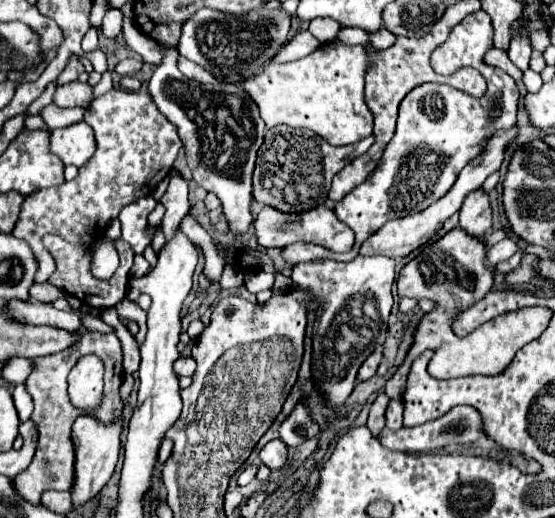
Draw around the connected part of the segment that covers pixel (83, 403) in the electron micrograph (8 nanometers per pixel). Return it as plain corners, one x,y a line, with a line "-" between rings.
98,356
80,358
68,376
68,392
74,406
80,410
96,408
103,394
103,377
104,364

